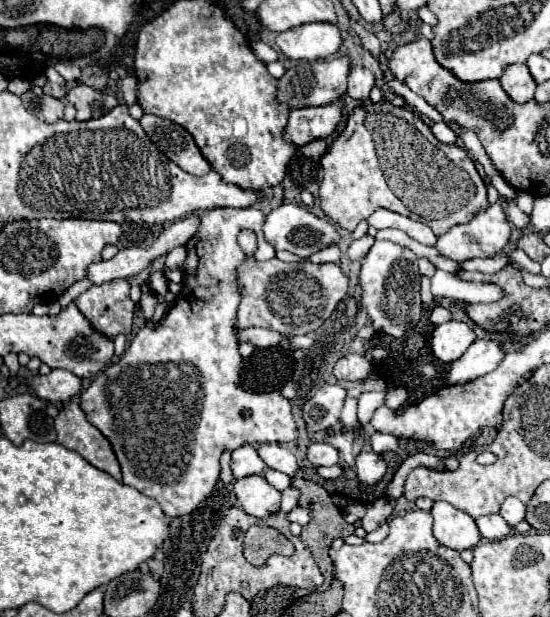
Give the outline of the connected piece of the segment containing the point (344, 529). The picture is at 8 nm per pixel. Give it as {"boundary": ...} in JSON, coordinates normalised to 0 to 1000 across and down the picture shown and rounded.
{"boundary":[[[535,773],[535,776],[531,776],[531,789],[538,789],[538,793],[545,796],[545,809],[542,809],[545,815],[542,815],[542,818],[545,818],[545,822],[556,822],[556,825],[564,828],[564,848],[549,854],[545,874],[549,874],[549,877],[556,880],[556,887],[567,893],[567,900],[571,900],[571,906],[575,906],[582,925],[589,929],[593,948],[596,948],[596,945],[607,938],[607,916],[604,916],[604,906],[600,906],[600,900],[596,900],[600,880],[604,880],[604,874],[611,874],[611,870],[629,870],[629,867],[636,867],[636,864],[644,861],[644,851],[636,851],[636,848],[625,844],[622,828],[604,815],[600,799],[596,799],[593,793],[585,793],[582,786],[575,786],[575,783],[567,783],[567,780],[556,780],[556,776],[545,776],[545,773]]]}

